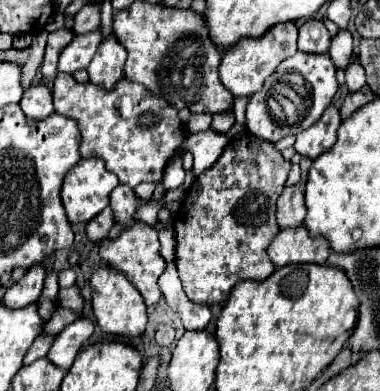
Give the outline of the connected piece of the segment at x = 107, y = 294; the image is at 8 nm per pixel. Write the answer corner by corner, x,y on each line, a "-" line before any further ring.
100,268
92,274
92,308
94,316
98,320
98,326
112,336
124,336
124,338
136,338
146,330
146,304
140,296
140,292
130,284
130,280
124,274
114,272
114,268

